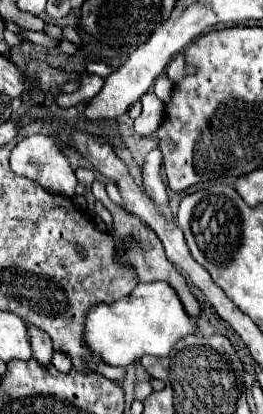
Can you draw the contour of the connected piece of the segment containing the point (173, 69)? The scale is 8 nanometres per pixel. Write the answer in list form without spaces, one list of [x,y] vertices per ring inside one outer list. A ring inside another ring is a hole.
[[[179,53],[179,55],[175,55],[175,57],[171,59],[171,63],[167,65],[167,77],[169,77],[169,81],[171,81],[173,85],[179,85],[185,75],[189,75],[189,65],[187,65],[187,61],[185,61],[185,55]]]

